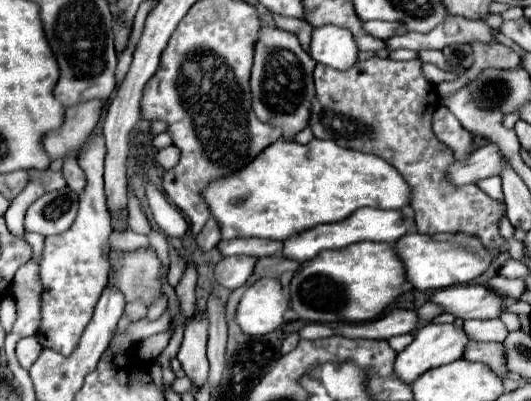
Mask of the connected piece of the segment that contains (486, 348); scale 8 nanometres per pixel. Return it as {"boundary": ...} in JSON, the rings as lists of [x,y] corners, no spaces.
{"boundary":[[[469,342],[463,350],[463,358],[489,366],[497,376],[507,372],[503,366],[503,346],[499,342]]]}

